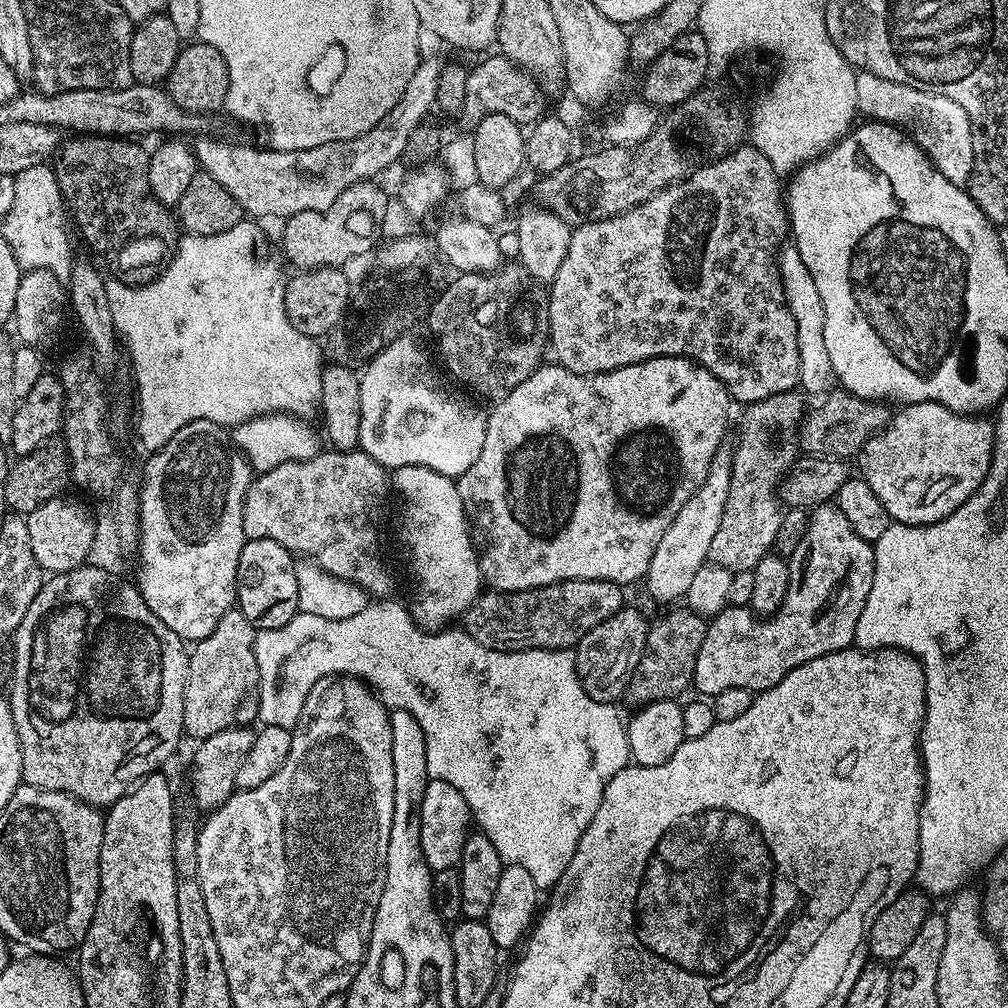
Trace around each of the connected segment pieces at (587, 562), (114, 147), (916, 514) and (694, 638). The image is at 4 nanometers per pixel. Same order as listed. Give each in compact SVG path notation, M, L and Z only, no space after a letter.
M655 356L649 360L643 360L630 366L622 366L618 370L610 370L597 376L579 376L555 362L549 362L549 364L548 362L541 363L540 367L535 368L521 384L514 386L514 390L510 390L510 394L505 400L499 401L493 407L496 408L493 412L489 411L487 413L488 425L486 426L486 440L482 442L482 454L478 454L474 466L470 466L466 470L466 474L458 477L458 487L464 513L468 515L471 531L475 533L476 555L480 558L480 574L483 583L489 589L498 592L517 592L518 590L550 586L563 580L609 580L621 586L629 586L628 584L634 583L639 576L641 579L647 573L650 562L654 558L654 550L658 550L658 542L662 542L662 534L666 534L666 530L670 530L670 522L674 522L674 518L678 516L678 510L682 510L684 503L704 484L712 456L722 446L723 440L720 439L724 436L724 419L728 416L728 404L730 405L730 397L724 383L714 374L710 374L710 370L706 370L694 360L689 360L687 356Z
M72 138L59 145L55 153L54 173L65 197L72 196L76 224L88 244L93 244L110 263L116 264L128 278L144 278L151 268L159 269L171 257L178 244L178 220L169 205L156 199L148 181L149 149L132 138Z
M934 402L904 404L901 409L897 416L895 413L889 419L886 427L869 436L867 442L858 449L859 475L868 483L870 490L878 494L882 506L886 506L895 523L933 524L958 510L958 506L970 499L986 478L996 441L994 424L983 415L952 412L946 406Z
M687 610L672 612L653 623L648 630L648 647L635 661L628 677L626 700L633 706L658 703L660 700L680 698L692 684L694 666L698 662L698 650L702 650L702 638L706 638L709 621Z

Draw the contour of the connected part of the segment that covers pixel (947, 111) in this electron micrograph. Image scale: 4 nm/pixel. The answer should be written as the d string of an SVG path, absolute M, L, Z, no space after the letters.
M863 70L857 71L854 94L861 117L899 128L930 158L942 178L961 186L968 184L972 174L972 127L966 110L962 110L958 102L902 82L890 82L890 78L878 78L878 74Z

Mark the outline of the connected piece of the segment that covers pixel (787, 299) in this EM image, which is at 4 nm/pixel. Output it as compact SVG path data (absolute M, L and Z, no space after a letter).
M785 242L778 249L778 271L780 288L784 292L784 303L788 305L794 318L794 326L798 330L798 360L800 362L799 387L809 397L824 398L837 387L838 381L830 366L830 354L826 354L826 330L822 314L822 298L818 294L818 286L814 278L810 278L810 270L806 270L806 262L802 262L802 254L798 254L795 243Z

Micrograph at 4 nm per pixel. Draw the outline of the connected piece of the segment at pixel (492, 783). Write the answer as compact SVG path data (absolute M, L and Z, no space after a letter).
M384 598L379 602L369 602L362 610L358 610L358 614L350 614L350 618L322 618L318 614L310 614L309 612L297 611L294 618L290 618L290 622L286 622L286 626L278 626L277 628L261 628L256 633L256 641L254 642L254 652L258 658L258 672L260 674L260 714L258 717L261 725L280 726L286 729L295 729L297 722L300 720L300 715L304 713L304 703L310 694L310 690L320 680L326 680L333 676L341 674L355 674L357 677L370 681L378 689L378 695L389 709L399 710L401 712L410 713L414 719L422 726L422 734L426 738L426 764L428 766L429 777L433 780L441 780L442 782L450 782L450 786L454 786L460 791L462 796L466 798L466 802L470 806L475 823L478 825L479 831L484 833L486 838L490 838L490 842L494 842L494 850L498 850L498 854L504 859L505 864L513 864L514 866L523 866L530 878L534 878L537 889L547 890L553 889L560 883L562 874L566 870L566 866L572 861L572 855L576 852L578 842L582 838L584 831L590 826L590 822L594 818L594 814L598 810L598 806L602 802L602 794L606 790L606 786L610 782L610 778L614 778L614 774L618 774L623 768L629 767L630 755L628 748L628 730L625 721L620 721L620 716L616 713L617 705L615 703L603 704L602 702L594 702L594 698L590 698L590 694L586 694L586 690L582 686L582 682L576 673L576 657L567 648L521 648L519 650L505 650L495 646L489 646L483 639L477 638L471 632L463 630L425 630L412 619L412 613L407 607L404 608L398 601L393 598Z

